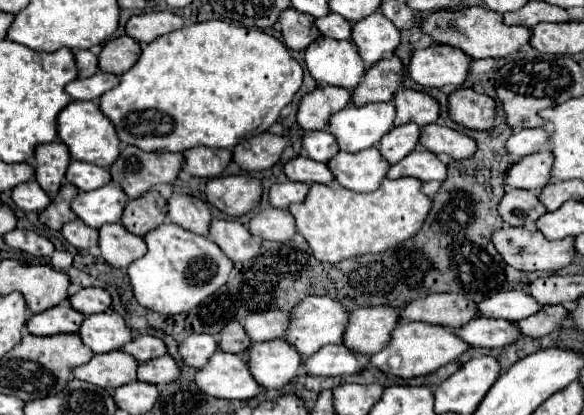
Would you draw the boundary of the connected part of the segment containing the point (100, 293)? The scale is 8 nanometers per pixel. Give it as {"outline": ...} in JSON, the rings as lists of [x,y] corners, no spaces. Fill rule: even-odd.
{"outline":[[[83,288],[81,292],[73,294],[69,302],[75,310],[81,310],[81,314],[85,316],[111,310],[111,294],[103,288]]]}

